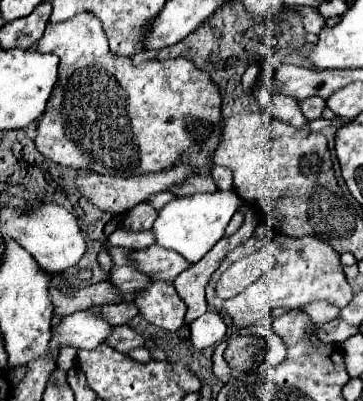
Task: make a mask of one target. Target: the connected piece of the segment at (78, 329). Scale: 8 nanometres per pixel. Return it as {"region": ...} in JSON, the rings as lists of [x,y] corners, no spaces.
{"region":[[[77,311],[59,323],[57,331],[53,333],[51,347],[55,349],[55,355],[61,345],[95,349],[111,335],[111,331],[113,327],[101,315],[95,315],[93,311]]]}

